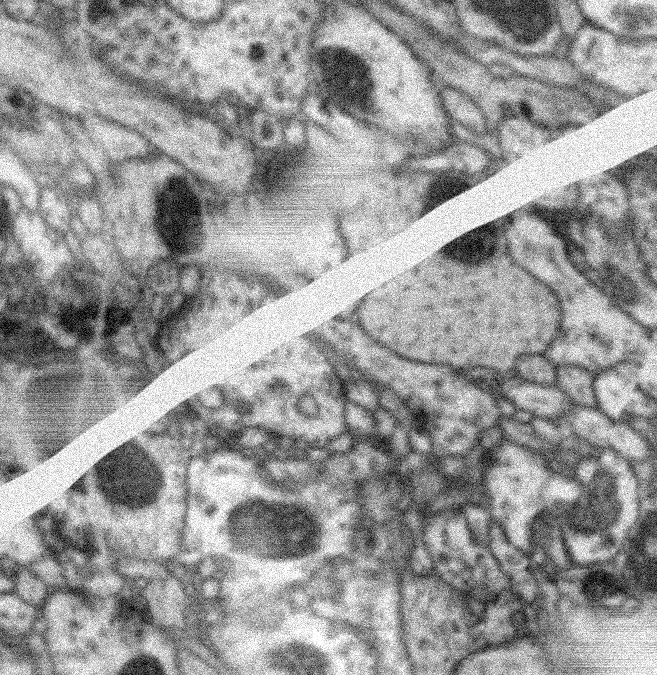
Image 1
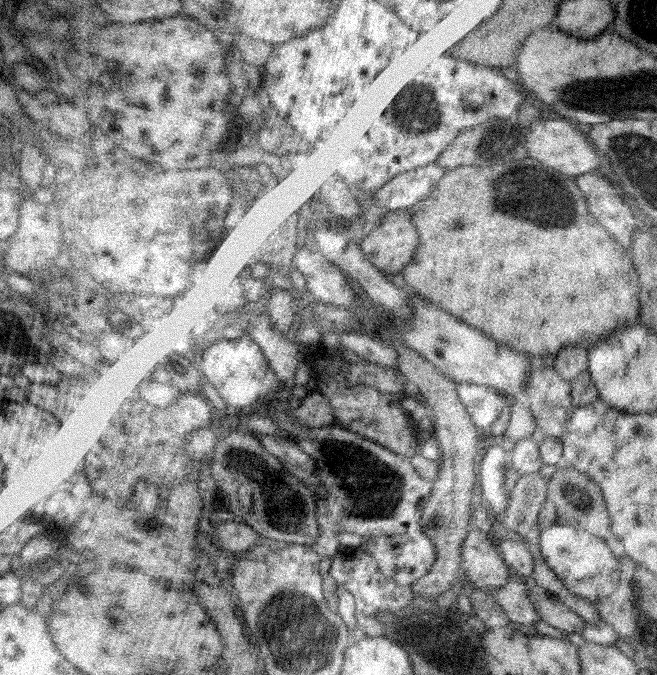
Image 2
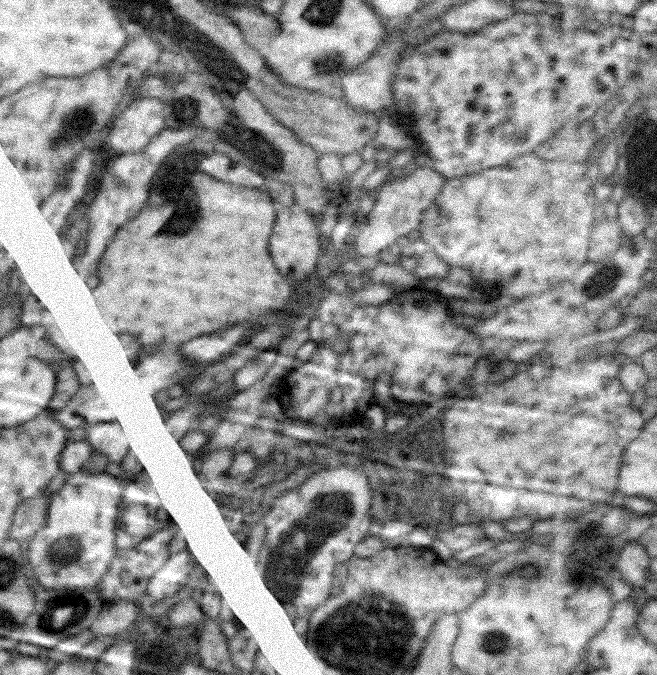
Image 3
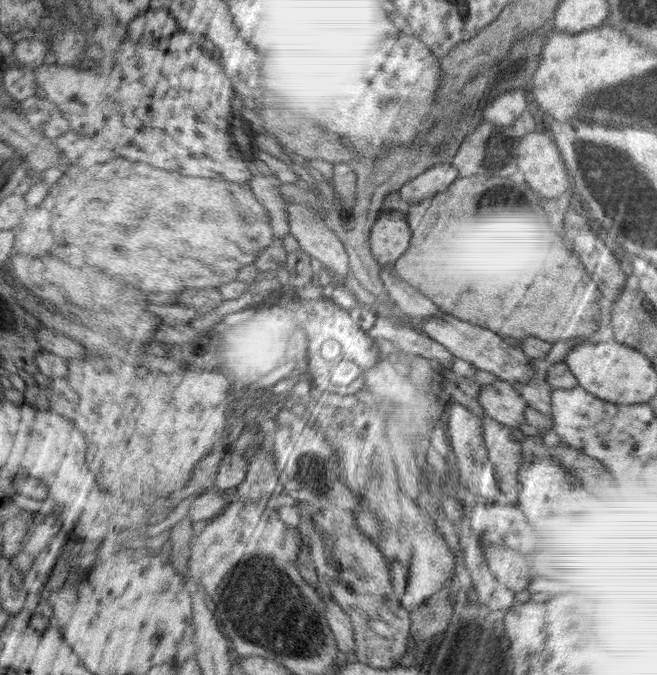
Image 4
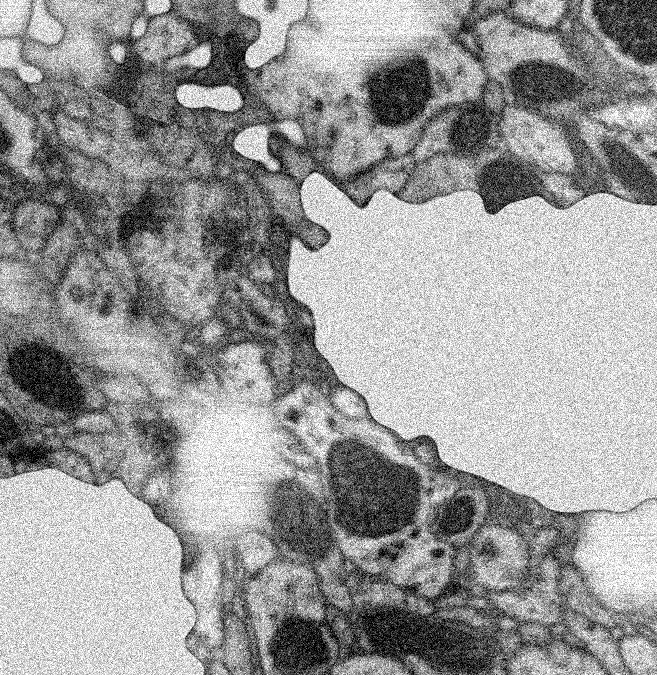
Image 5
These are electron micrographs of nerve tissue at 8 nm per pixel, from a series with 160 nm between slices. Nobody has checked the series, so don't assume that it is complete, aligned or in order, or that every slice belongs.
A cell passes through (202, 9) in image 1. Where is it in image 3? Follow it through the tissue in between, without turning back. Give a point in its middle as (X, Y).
(470, 17)

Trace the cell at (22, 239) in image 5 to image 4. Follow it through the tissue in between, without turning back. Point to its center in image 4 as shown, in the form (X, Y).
(10, 210)

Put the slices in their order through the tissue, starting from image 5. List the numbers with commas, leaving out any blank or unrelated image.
5, 2, 4, 3, 1

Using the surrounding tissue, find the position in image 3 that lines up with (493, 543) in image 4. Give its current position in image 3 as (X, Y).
(137, 575)

